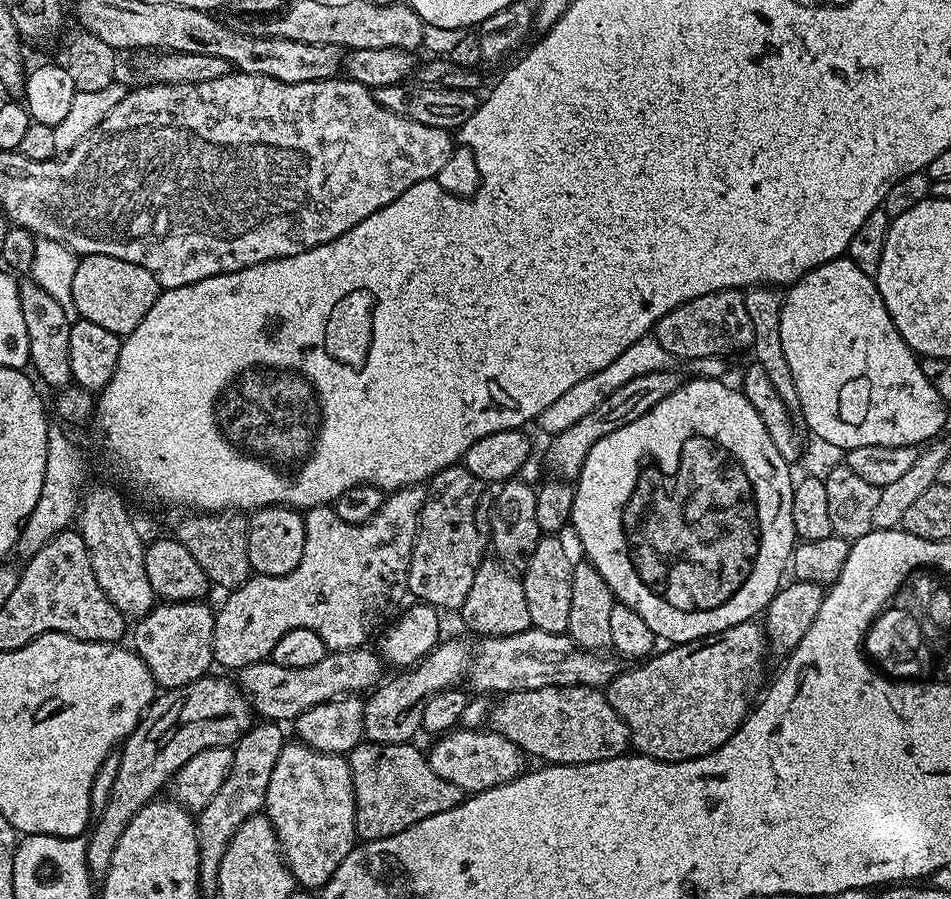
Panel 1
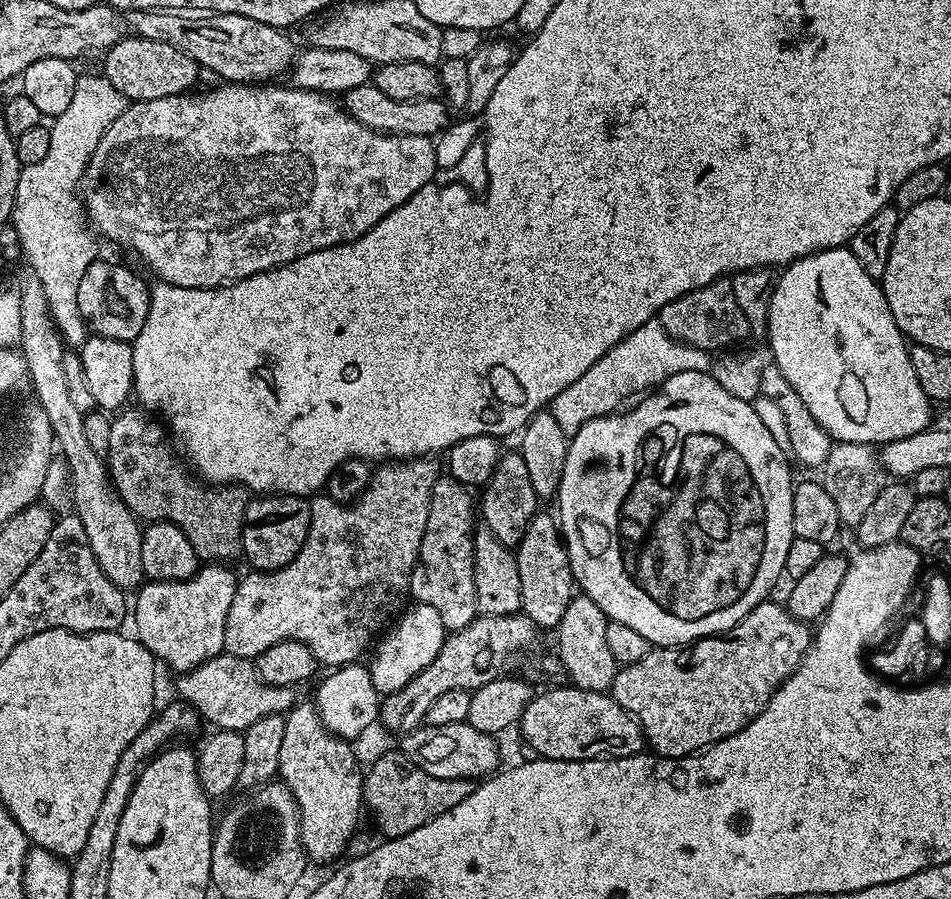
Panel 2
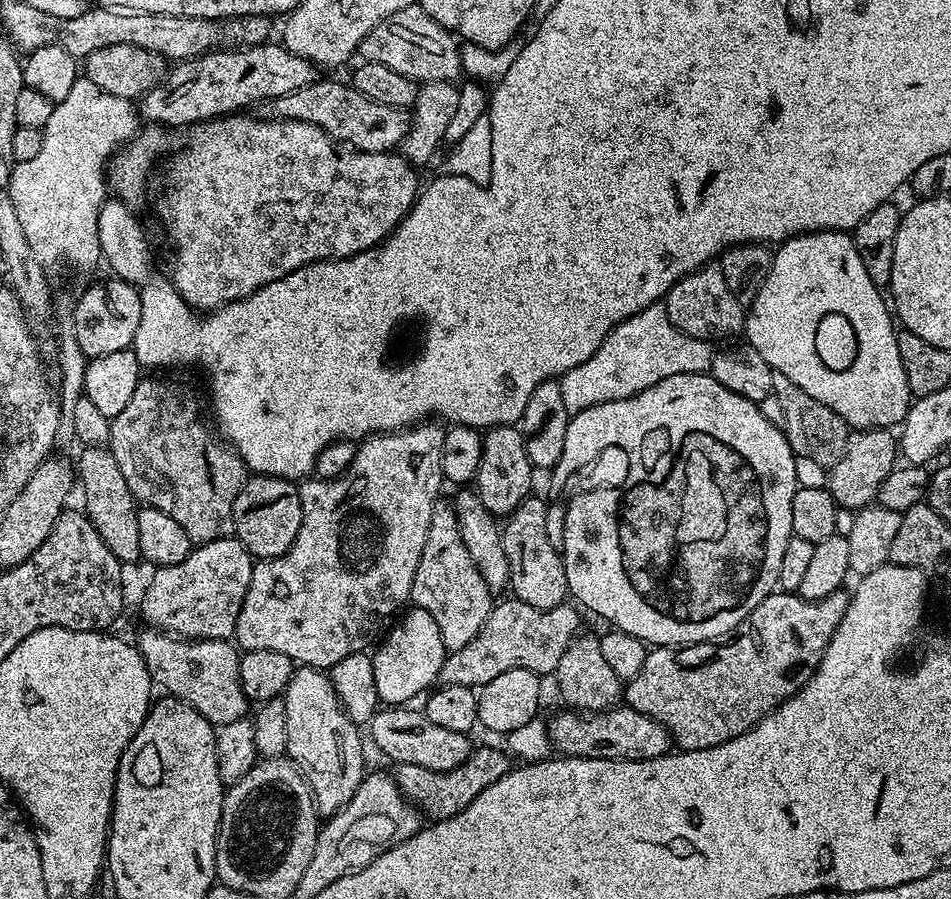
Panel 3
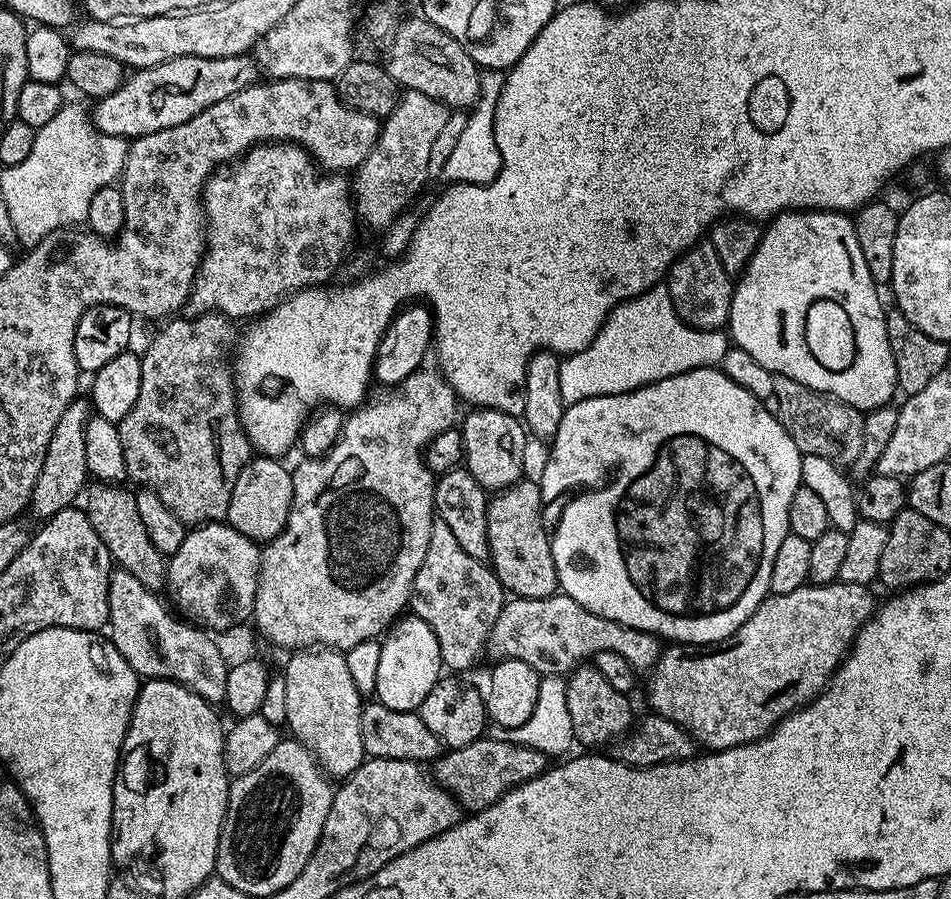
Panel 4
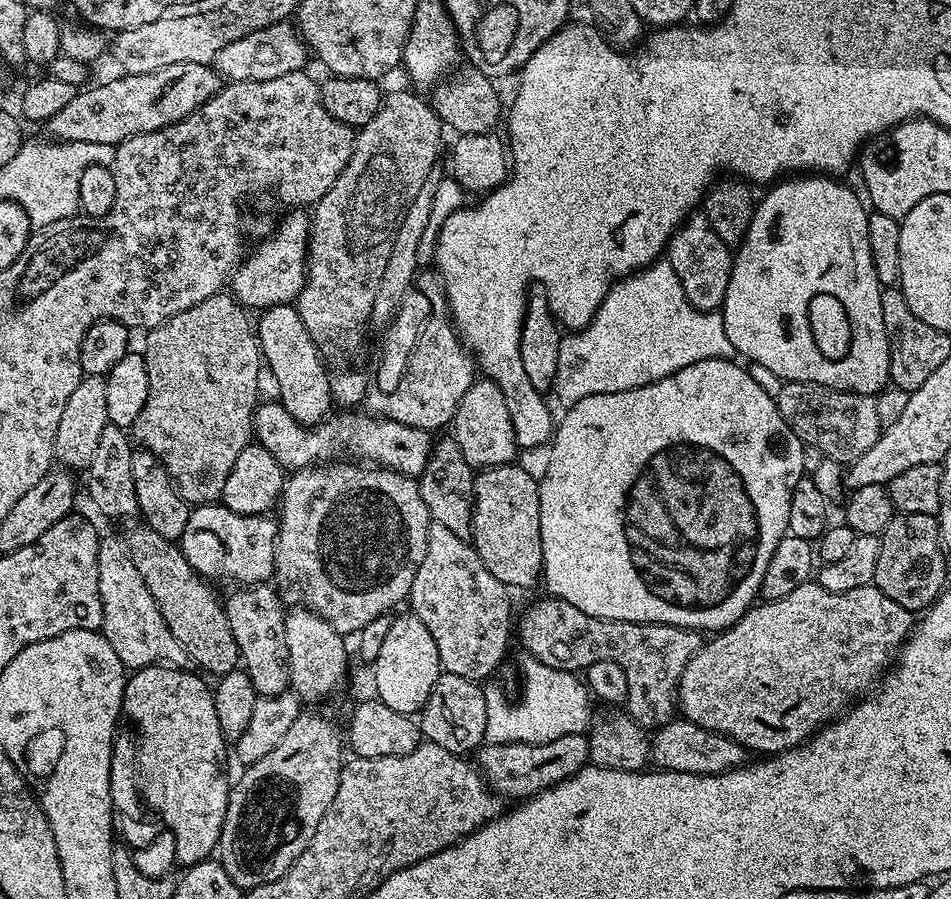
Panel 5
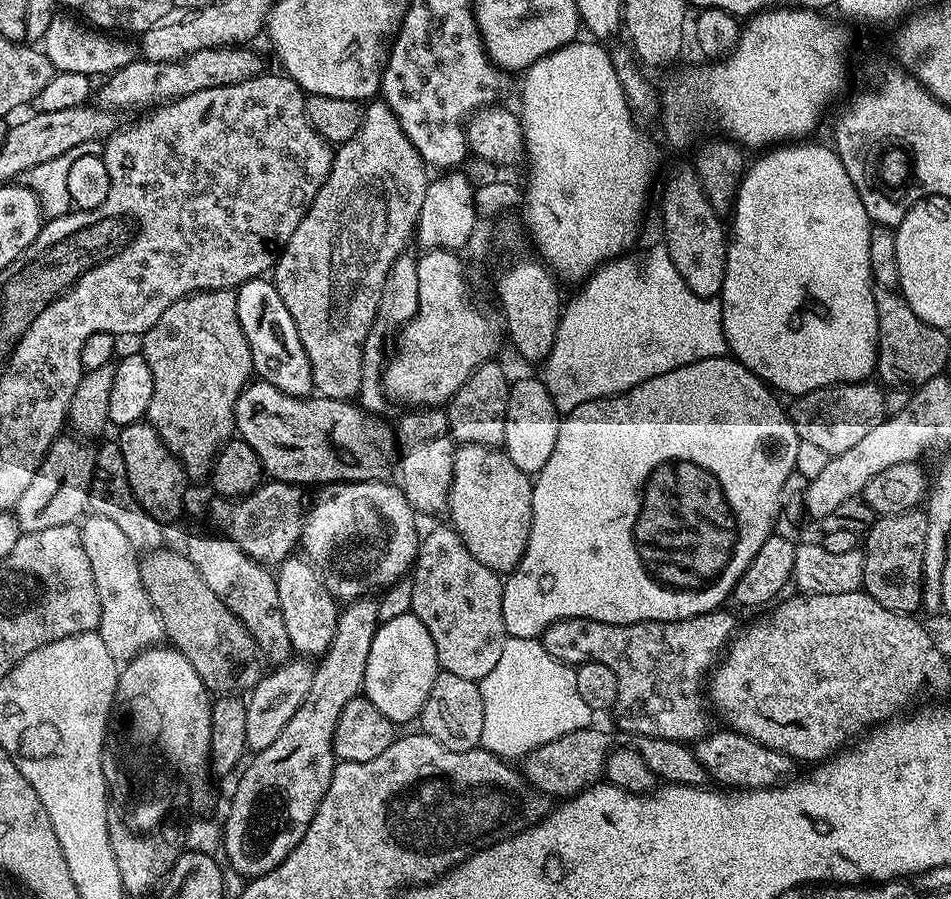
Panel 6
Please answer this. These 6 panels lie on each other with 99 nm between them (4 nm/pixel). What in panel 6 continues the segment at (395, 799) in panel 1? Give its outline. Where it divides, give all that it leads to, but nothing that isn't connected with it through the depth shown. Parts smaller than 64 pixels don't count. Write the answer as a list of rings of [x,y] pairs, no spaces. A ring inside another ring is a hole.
[[[589,726],[582,730],[574,730],[570,734],[562,734],[562,738],[554,742],[546,742],[529,752],[523,761],[524,779],[549,798],[557,798],[556,796],[571,798],[601,783],[604,768],[608,765],[610,747],[608,748],[607,734],[596,727]]]

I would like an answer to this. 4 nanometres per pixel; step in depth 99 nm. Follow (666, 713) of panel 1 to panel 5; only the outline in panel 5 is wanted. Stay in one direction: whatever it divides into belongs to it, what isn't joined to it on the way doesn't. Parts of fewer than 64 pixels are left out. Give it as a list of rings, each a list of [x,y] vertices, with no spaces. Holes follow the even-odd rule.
[[[818,582],[803,584],[798,586],[798,590],[790,590],[790,594],[786,594],[786,598],[757,603],[745,612],[744,617],[737,624],[733,624],[731,628],[726,628],[723,632],[713,635],[709,639],[712,640],[709,644],[708,641],[701,643],[698,651],[690,658],[690,662],[686,662],[686,666],[682,670],[682,678],[678,689],[679,711],[680,708],[684,711],[681,712],[683,719],[689,720],[691,724],[705,728],[707,732],[717,732],[723,736],[728,736],[731,740],[743,746],[749,753],[775,754],[785,752],[788,748],[797,748],[809,736],[820,731],[825,724],[841,715],[893,663],[900,645],[908,639],[913,627],[913,613],[907,612],[902,606],[898,606],[898,602],[886,598],[886,594],[882,594],[882,590],[878,590],[873,583],[858,586],[858,590],[842,590],[841,592],[826,590]]]

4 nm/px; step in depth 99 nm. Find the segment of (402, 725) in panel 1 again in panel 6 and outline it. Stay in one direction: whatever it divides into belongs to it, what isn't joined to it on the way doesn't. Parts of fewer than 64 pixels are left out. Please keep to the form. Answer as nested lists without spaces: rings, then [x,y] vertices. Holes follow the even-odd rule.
[[[724,611],[698,614],[685,620],[643,620],[637,624],[566,618],[545,630],[542,643],[563,664],[602,662],[602,666],[614,670],[620,695],[614,715],[622,731],[653,740],[699,742],[710,732],[704,679],[708,680],[708,671],[717,667],[736,628],[735,614]]]

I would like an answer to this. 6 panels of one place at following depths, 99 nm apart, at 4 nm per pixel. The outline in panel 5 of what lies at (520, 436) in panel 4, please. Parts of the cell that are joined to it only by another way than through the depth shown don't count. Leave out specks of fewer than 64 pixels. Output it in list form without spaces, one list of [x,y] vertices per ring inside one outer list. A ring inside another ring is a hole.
[[[473,379],[466,394],[462,394],[462,402],[458,402],[458,410],[450,425],[450,431],[451,439],[455,440],[466,462],[473,469],[480,470],[494,464],[511,464],[517,459],[518,437],[512,425],[512,415],[506,406],[502,390],[492,380]]]

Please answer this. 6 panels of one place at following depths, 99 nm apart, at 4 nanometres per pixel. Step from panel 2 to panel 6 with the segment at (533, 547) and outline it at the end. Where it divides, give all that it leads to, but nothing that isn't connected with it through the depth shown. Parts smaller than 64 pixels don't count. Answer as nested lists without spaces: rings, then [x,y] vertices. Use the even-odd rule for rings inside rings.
[[[460,444],[454,458],[452,489],[448,495],[447,515],[452,516],[451,527],[462,538],[466,550],[497,574],[507,574],[520,565],[532,529],[532,486],[529,473],[518,470],[507,451],[487,444]]]

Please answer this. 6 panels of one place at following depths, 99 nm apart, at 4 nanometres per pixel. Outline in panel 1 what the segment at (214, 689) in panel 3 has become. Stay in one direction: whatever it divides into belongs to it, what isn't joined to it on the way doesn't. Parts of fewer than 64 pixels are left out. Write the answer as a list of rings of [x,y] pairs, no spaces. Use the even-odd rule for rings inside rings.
[[[371,647],[329,651],[322,662],[315,666],[305,666],[303,670],[290,670],[272,663],[271,659],[259,660],[239,669],[238,687],[244,693],[253,713],[268,722],[294,722],[304,712],[320,703],[328,703],[341,696],[363,693],[363,688],[372,690],[381,683],[382,661]]]

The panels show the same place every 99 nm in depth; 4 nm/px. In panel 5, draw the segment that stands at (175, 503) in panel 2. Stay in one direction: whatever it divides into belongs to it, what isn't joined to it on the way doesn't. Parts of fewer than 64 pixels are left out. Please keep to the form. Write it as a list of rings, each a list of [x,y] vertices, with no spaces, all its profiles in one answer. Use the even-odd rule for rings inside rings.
[[[217,294],[206,298],[206,302],[198,302],[198,306],[190,306],[190,310],[182,310],[178,314],[166,318],[166,322],[162,322],[145,335],[148,337],[144,340],[142,355],[146,362],[146,375],[150,378],[150,388],[146,406],[142,406],[142,414],[138,414],[138,418],[134,418],[130,436],[143,451],[152,452],[160,458],[172,483],[176,485],[176,491],[190,506],[215,504],[221,499],[222,486],[226,486],[226,478],[230,478],[230,470],[234,470],[234,462],[238,462],[238,454],[254,436],[254,413],[258,407],[256,379],[260,376],[260,368],[262,372],[262,357],[253,321],[251,319],[248,321],[247,315],[249,316],[249,313],[231,295]]]

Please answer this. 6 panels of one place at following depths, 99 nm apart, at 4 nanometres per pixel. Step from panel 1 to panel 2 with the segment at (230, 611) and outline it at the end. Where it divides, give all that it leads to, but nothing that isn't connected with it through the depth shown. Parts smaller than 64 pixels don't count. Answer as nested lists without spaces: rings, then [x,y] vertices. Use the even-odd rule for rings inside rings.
[[[417,458],[415,460],[398,460],[381,463],[373,471],[372,478],[368,481],[368,488],[365,492],[360,495],[358,500],[353,500],[350,504],[334,502],[327,494],[313,495],[310,500],[310,507],[312,509],[312,513],[310,514],[310,530],[306,534],[306,542],[302,546],[302,550],[298,550],[296,557],[286,566],[282,566],[273,572],[252,570],[249,571],[249,576],[241,575],[239,577],[236,585],[236,593],[234,594],[234,602],[230,602],[230,614],[226,614],[224,652],[230,656],[254,658],[258,654],[262,654],[262,650],[266,650],[266,646],[274,646],[274,642],[297,640],[306,646],[310,646],[314,658],[321,665],[330,664],[329,666],[339,666],[357,663],[361,659],[360,655],[364,651],[365,655],[369,651],[373,641],[381,635],[385,625],[401,611],[402,605],[405,603],[405,601],[403,602],[404,596],[406,600],[406,597],[409,595],[412,583],[412,571],[414,570],[416,559],[422,546],[422,534],[426,534],[426,518],[430,514],[430,494],[434,490],[434,482],[438,478],[438,471],[436,472],[434,461],[435,459],[432,458]]]

